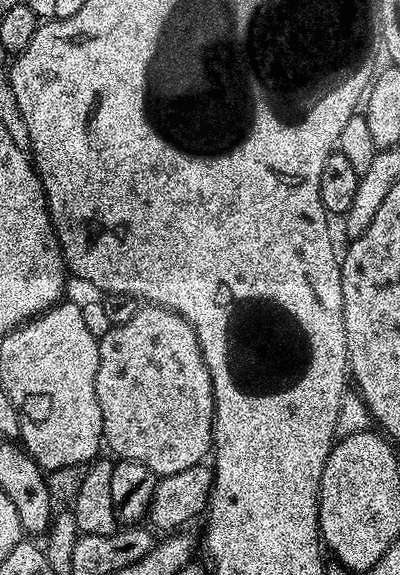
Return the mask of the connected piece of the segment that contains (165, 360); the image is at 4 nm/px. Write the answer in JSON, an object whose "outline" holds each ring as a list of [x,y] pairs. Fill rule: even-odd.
{"outline":[[[140,306],[134,318],[107,330],[105,336],[99,337],[96,393],[102,410],[103,443],[112,447],[111,455],[142,462],[142,466],[156,473],[157,477],[178,474],[178,470],[190,470],[190,466],[205,463],[214,448],[216,399],[210,370],[190,322],[169,308]]]}

